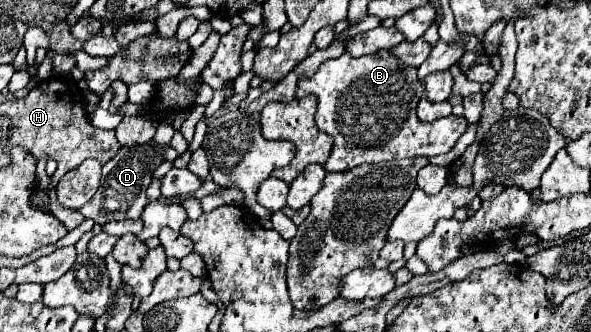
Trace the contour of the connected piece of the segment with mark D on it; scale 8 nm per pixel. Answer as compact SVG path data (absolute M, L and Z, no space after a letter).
M162 123L152 141L148 141L144 145L120 147L118 155L114 155L114 159L106 161L102 165L102 183L100 183L94 199L90 199L90 203L86 203L86 207L80 207L80 213L88 219L94 219L100 225L108 223L108 221L120 221L120 219L138 219L148 203L146 189L152 181L154 171L164 163L164 151L166 151L166 147L170 147L172 135L174 135L172 125Z

